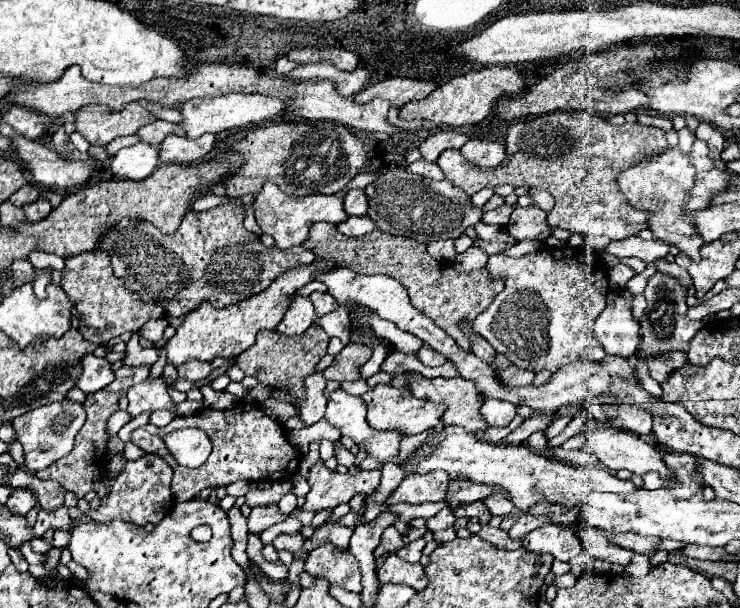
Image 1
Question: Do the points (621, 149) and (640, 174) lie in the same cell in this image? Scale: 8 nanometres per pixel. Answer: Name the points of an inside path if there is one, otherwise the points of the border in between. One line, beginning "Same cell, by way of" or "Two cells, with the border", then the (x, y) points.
Two cells, with the border (619, 178), (619, 175), (623, 173), (623, 171), (628, 170), (629, 167), (635, 166), (638, 162), (643, 162), (644, 158), (649, 158), (651, 156)

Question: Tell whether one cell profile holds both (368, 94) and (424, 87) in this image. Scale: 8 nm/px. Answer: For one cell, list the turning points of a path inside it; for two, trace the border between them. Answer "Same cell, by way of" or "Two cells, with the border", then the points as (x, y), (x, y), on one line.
Same cell, by way of (422, 85)

